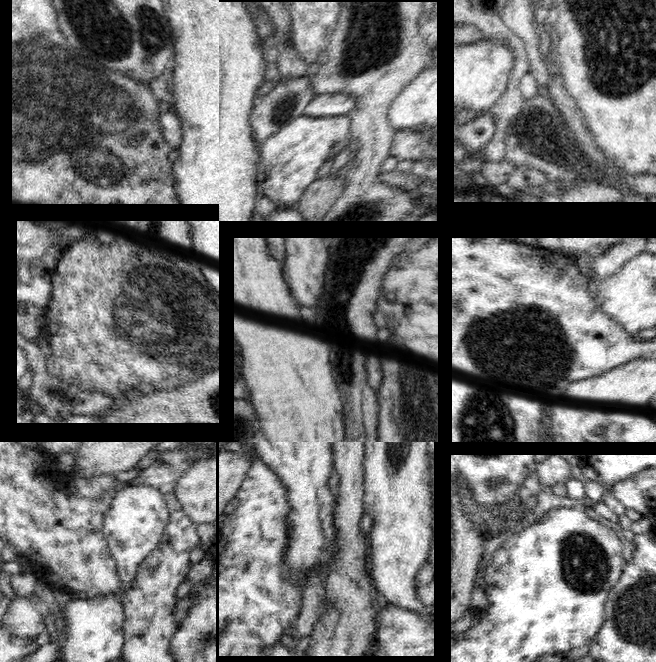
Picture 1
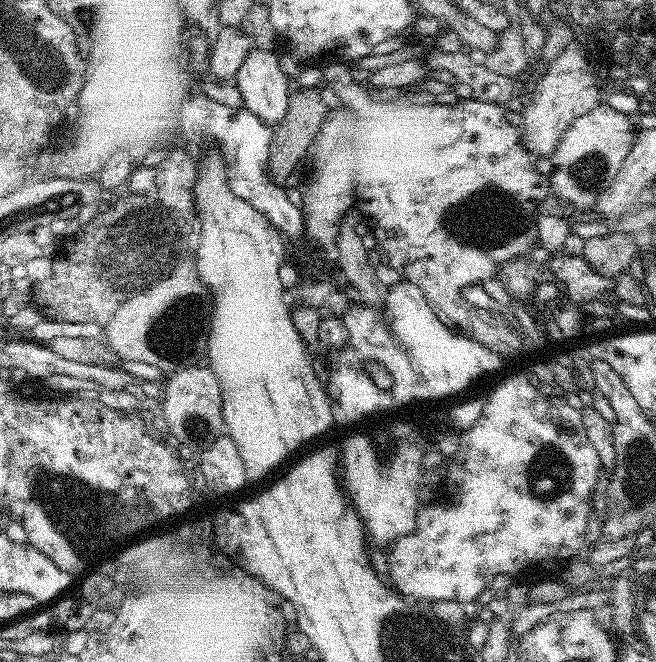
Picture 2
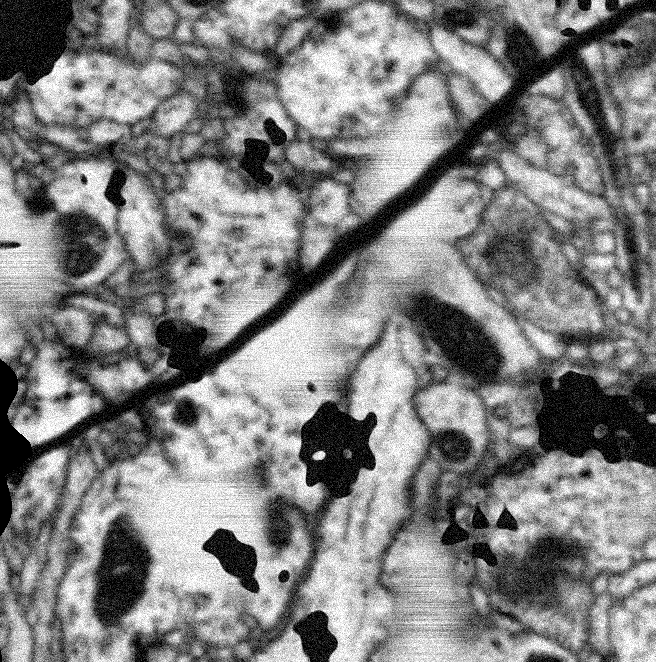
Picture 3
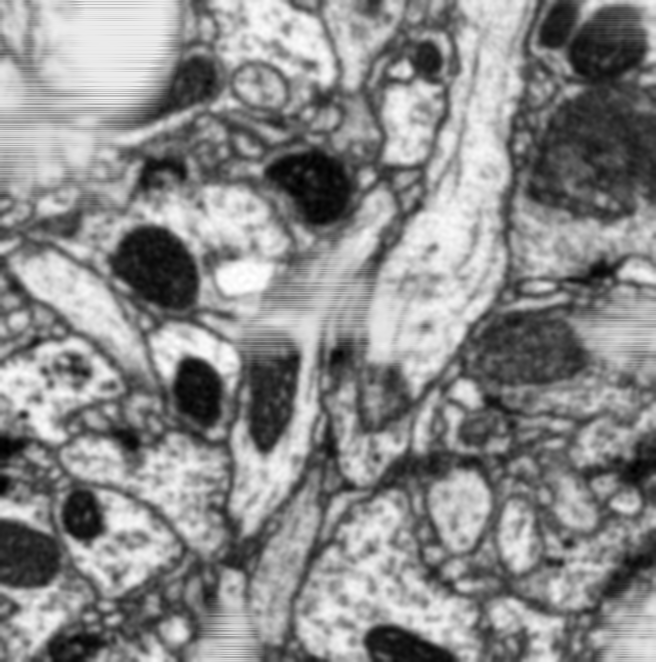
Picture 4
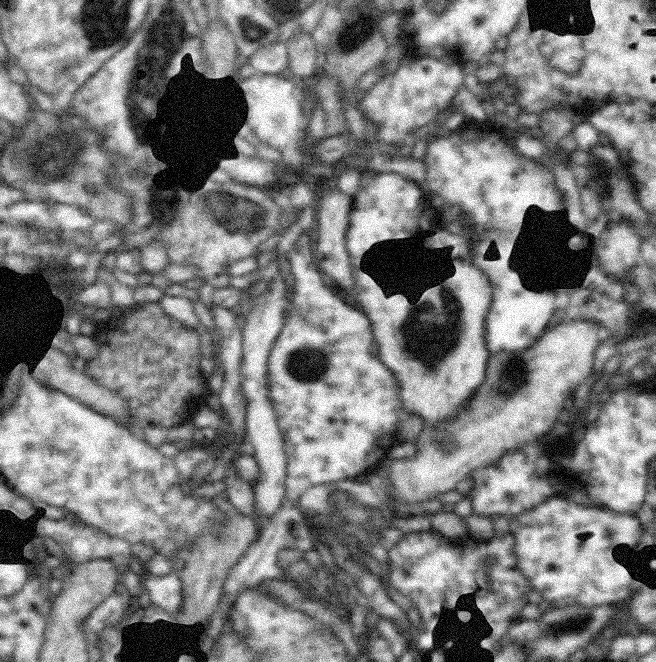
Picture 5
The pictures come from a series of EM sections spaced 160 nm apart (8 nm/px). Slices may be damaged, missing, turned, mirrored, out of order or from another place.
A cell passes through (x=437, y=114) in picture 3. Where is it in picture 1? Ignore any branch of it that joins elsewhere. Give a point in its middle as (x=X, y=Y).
(x=307, y=259)

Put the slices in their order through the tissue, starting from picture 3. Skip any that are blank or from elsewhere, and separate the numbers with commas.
3, 2, 1, 4, 5

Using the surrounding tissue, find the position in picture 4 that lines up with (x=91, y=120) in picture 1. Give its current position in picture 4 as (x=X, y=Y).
(x=618, y=151)

